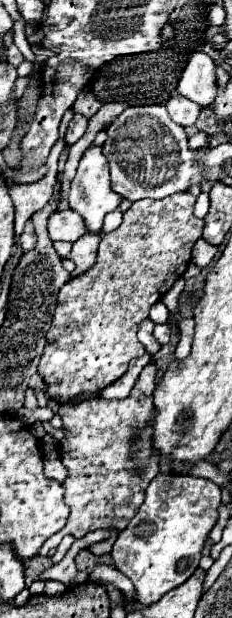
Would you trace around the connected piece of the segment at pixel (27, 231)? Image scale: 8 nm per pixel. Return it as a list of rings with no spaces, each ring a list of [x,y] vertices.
[[[27,221],[23,233],[19,235],[19,245],[23,247],[23,251],[29,251],[35,247],[35,233],[33,233],[33,223]]]

